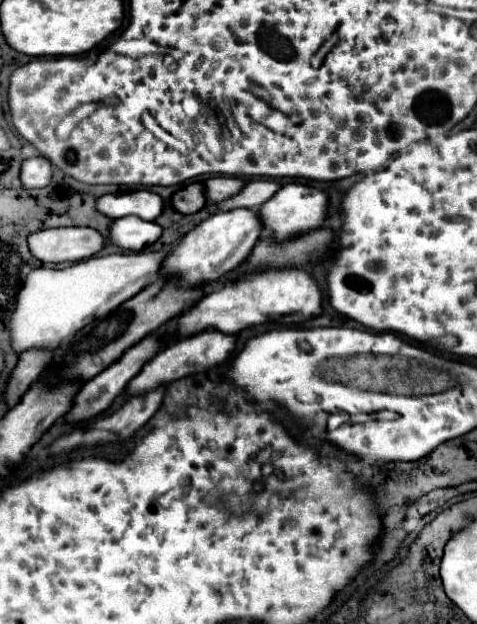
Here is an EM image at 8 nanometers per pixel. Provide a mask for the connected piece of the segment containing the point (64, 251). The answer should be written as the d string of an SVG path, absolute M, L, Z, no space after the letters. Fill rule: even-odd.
M57 227L43 229L29 237L31 253L45 263L83 261L97 255L107 237L89 227Z

